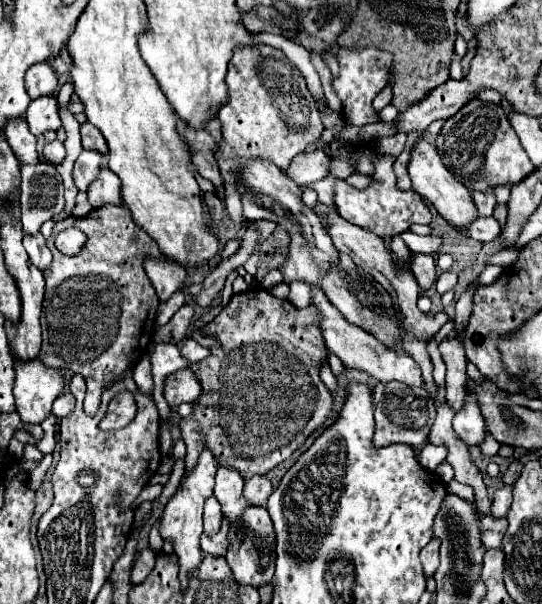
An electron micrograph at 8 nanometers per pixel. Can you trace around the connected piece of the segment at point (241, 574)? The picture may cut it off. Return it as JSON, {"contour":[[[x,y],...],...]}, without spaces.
{"contour":[[[250,505],[250,509],[246,509],[246,515],[242,515],[242,521],[236,521],[234,525],[230,525],[228,541],[230,541],[230,545],[228,545],[226,561],[228,561],[228,565],[234,573],[234,579],[238,583],[260,587],[260,585],[272,581],[274,563],[276,563],[276,553],[274,553],[276,535],[274,535],[270,515],[264,507],[252,507]]]}

